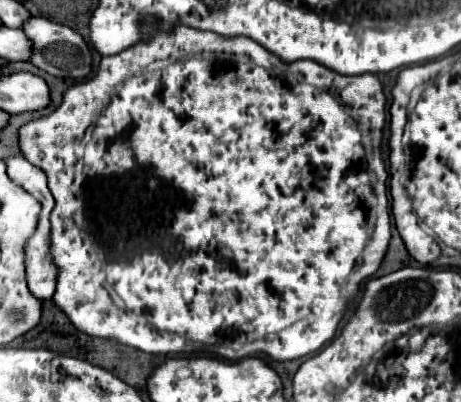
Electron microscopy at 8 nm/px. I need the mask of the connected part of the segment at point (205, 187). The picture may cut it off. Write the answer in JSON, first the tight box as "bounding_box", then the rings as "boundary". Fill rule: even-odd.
{"bounding_box":[18,16,391,362],"boundary":[[[150,16],[148,20],[150,20],[148,28],[152,34],[148,40],[140,40],[138,46],[132,46],[130,50],[122,50],[118,56],[102,58],[94,78],[68,86],[66,92],[62,94],[60,106],[54,112],[50,112],[48,116],[42,116],[38,120],[30,120],[18,130],[18,146],[24,154],[24,158],[48,174],[48,188],[56,200],[56,206],[50,214],[50,248],[48,248],[52,264],[58,268],[56,292],[52,296],[52,302],[70,318],[70,322],[80,332],[84,332],[88,336],[104,338],[104,340],[114,340],[118,344],[126,344],[126,346],[132,346],[132,348],[148,354],[193,355],[206,352],[206,354],[232,359],[232,361],[252,356],[252,354],[266,354],[276,362],[296,360],[306,354],[314,354],[316,350],[320,350],[326,342],[330,342],[334,338],[348,302],[352,302],[356,298],[360,282],[364,278],[372,276],[380,268],[380,260],[384,258],[388,244],[390,244],[391,215],[387,182],[389,173],[381,159],[380,164],[367,164],[366,150],[362,146],[360,122],[356,120],[356,116],[360,116],[364,122],[368,122],[368,132],[373,144],[381,142],[382,128],[386,124],[386,112],[384,112],[386,96],[382,92],[382,84],[376,74],[342,76],[312,60],[298,60],[292,64],[282,62],[278,56],[274,56],[272,52],[266,52],[260,44],[256,44],[254,40],[244,38],[244,36],[224,38],[214,32],[200,32],[190,26],[178,26],[172,32],[164,32],[156,24],[152,26],[152,20],[156,20],[156,18]],[[158,58],[170,58],[170,60],[178,60],[178,62],[170,62],[162,70],[145,72]],[[118,84],[122,84],[122,86],[114,94],[114,89]],[[226,96],[232,96],[232,104],[226,102]],[[90,128],[94,129],[90,140],[82,142],[86,130]],[[122,206],[138,206],[138,208],[126,210],[126,214],[124,214],[126,216],[126,242],[124,244],[132,244],[134,250],[132,250],[132,258],[114,260],[114,258],[118,258],[118,254],[122,254]],[[90,246],[94,246],[94,250],[98,250],[98,254],[102,254],[104,270],[102,270],[102,264],[98,262],[98,258],[94,258],[94,256],[90,258]],[[104,274],[106,274],[106,284],[110,284],[114,288],[116,296],[112,296],[111,292],[102,288]]]}

